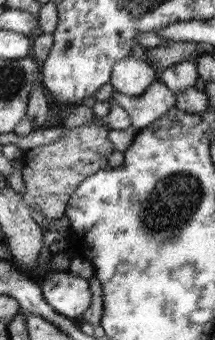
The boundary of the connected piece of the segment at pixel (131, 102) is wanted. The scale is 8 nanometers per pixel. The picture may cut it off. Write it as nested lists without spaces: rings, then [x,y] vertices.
[[[155,80],[141,95],[125,95],[114,91],[112,97],[125,108],[131,118],[132,127],[137,131],[145,130],[153,121],[176,107],[176,93],[160,80]]]

